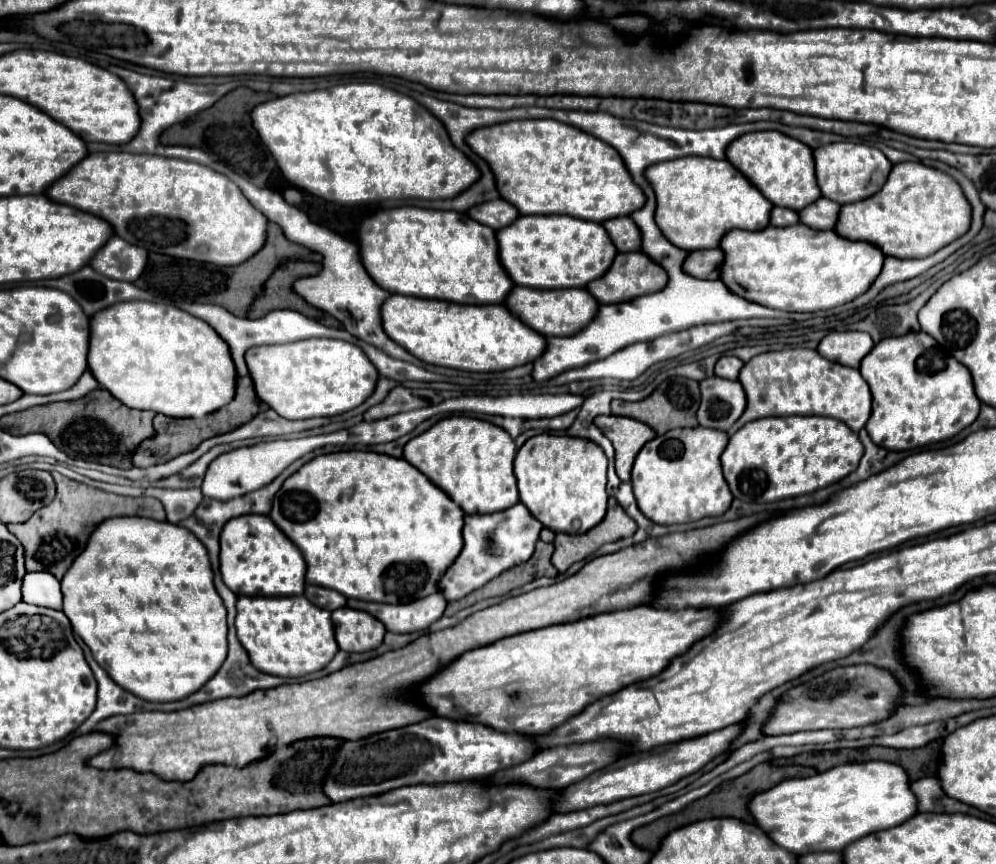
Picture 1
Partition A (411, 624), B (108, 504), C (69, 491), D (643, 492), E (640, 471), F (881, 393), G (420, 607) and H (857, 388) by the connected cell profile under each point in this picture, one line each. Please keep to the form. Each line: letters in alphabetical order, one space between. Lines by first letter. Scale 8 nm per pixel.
A G
B C
D E
F
H

